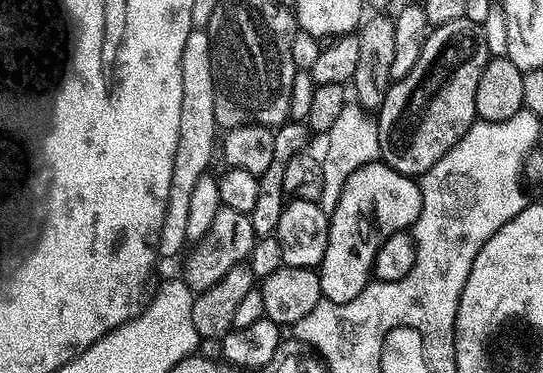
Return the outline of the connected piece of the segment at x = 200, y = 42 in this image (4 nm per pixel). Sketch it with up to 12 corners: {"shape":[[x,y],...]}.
{"shape":[[209,32],[187,37],[179,145],[157,254],[187,246],[191,193],[219,151]]}

